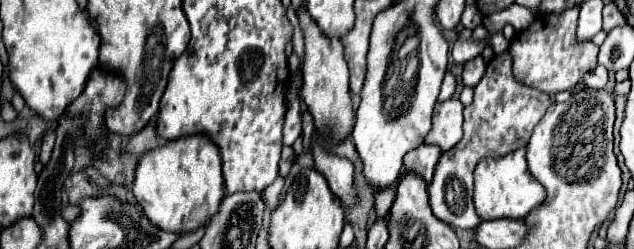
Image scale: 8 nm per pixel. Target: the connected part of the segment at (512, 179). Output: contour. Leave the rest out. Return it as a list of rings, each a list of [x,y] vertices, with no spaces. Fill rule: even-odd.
[[[518,148],[504,156],[488,156],[482,158],[476,174],[474,174],[474,204],[478,216],[484,218],[524,218],[530,210],[534,210],[544,198],[544,186],[532,176],[526,164],[526,150]]]

